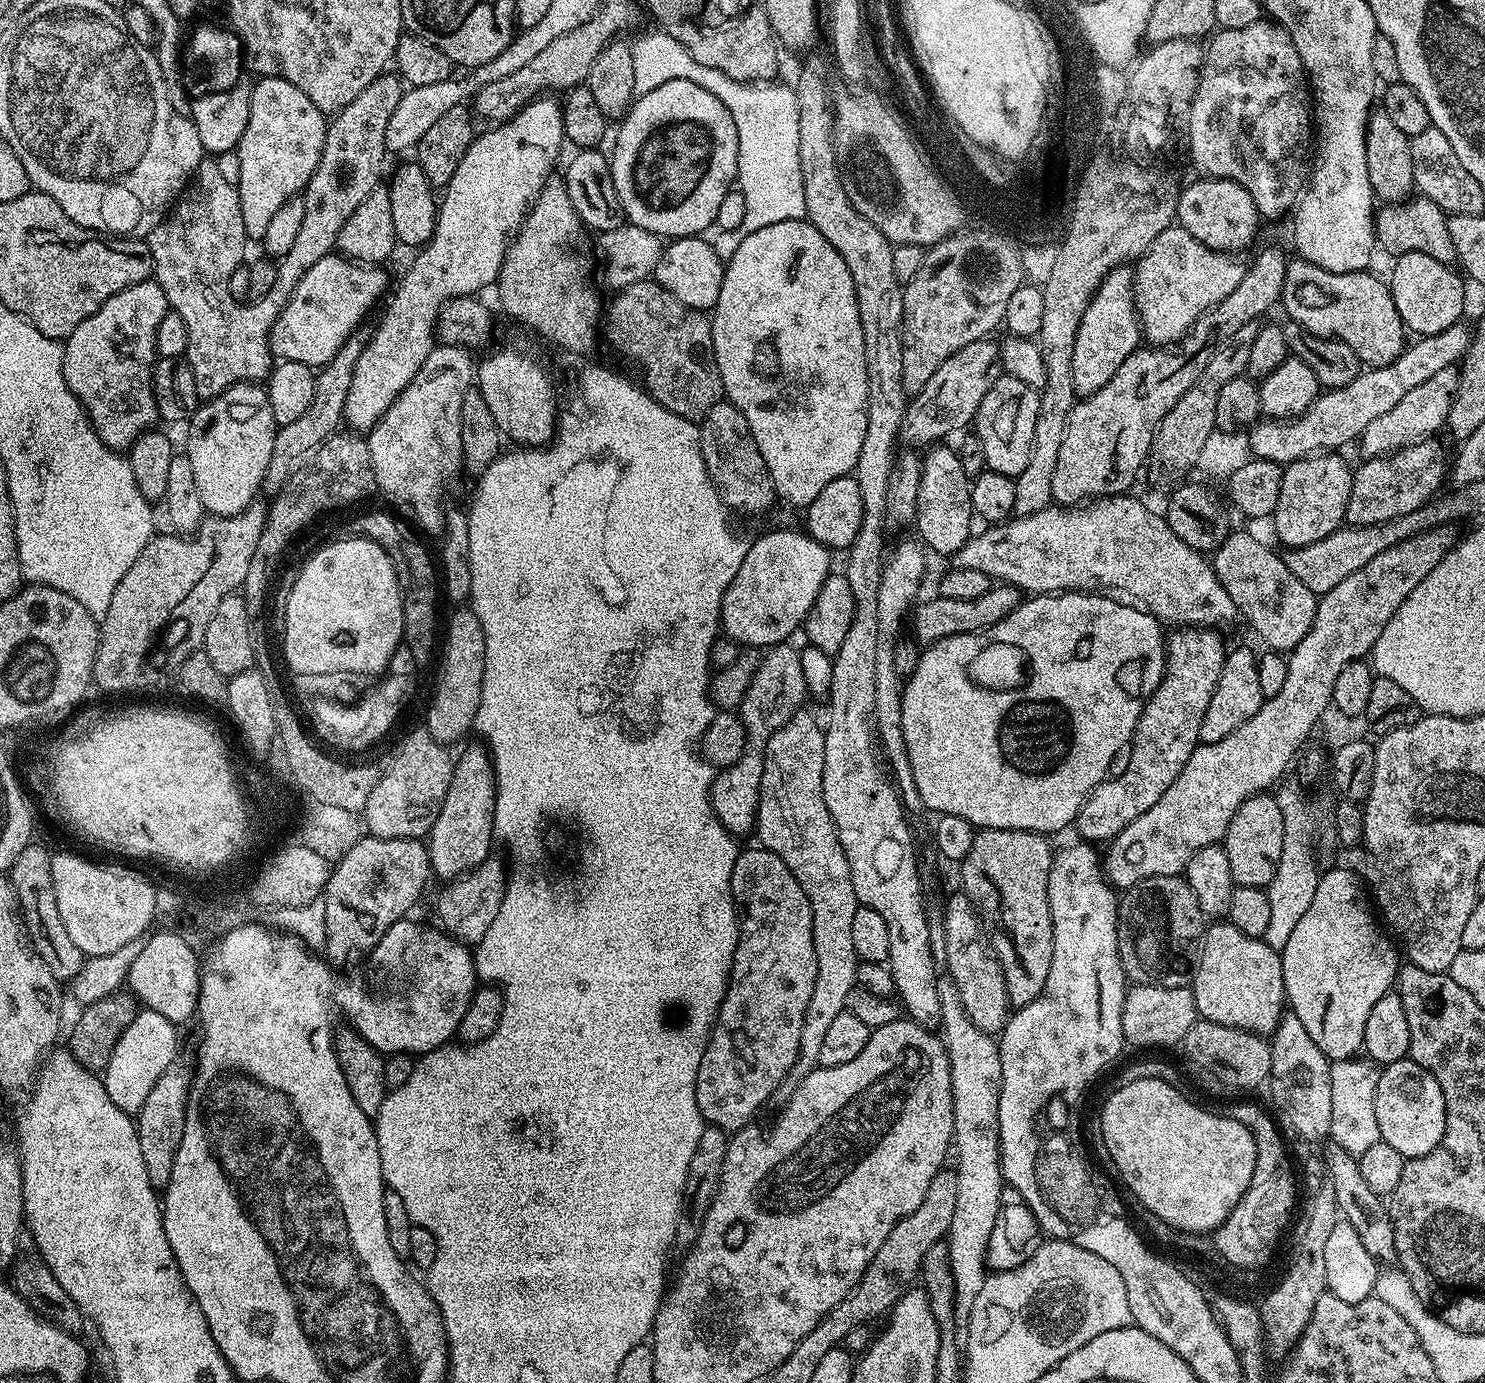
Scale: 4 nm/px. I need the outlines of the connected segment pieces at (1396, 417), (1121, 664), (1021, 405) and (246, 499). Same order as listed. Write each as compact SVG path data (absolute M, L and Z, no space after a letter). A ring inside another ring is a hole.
M1455 367L1438 370L1432 378L1422 382L1422 386L1414 386L1410 394L1399 399L1398 404L1386 414L1374 418L1370 426L1360 435L1358 447L1361 457L1387 456L1389 452L1397 452L1408 444L1416 444L1420 440L1429 439L1439 428L1443 429L1448 423L1452 399L1456 396L1460 373Z
M1095 592L1036 594L1025 599L993 628L982 632L967 632L961 636L947 636L921 651L917 669L903 685L900 701L902 738L906 740L910 770L914 772L914 782L918 786L918 794L922 794L925 809L933 808L936 814L958 814L958 818L966 818L966 822L977 829L1001 828L1053 834L1075 821L1086 798L1113 771L1111 768L1116 755L1120 751L1121 755L1129 747L1136 723L1144 709L1144 701L1154 690L1158 690L1166 667L1166 632L1163 632L1165 629L1161 621L1143 607L1131 603L1119 604L1116 600L1119 599ZM983 668L988 668L988 684L984 684L980 677Z
M1001 374L982 398L974 421L974 434L982 442L986 468L989 472L1015 477L1026 470L1034 442L1034 426L1040 413L1040 394L1037 389L1011 374Z
M256 382L231 384L220 396L205 400L190 417L192 429L188 432L186 455L194 466L194 479L198 495L202 498L205 513L213 516L240 516L257 499L264 487L264 475L273 453L274 438L278 429L274 410L270 410L268 389Z

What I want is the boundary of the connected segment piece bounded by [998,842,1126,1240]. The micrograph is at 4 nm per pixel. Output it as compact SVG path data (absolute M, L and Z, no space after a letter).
M1075 842L1069 848L1064 848L1055 853L1052 858L1052 865L1050 866L1050 882L1048 883L1048 901L1050 902L1050 918L1052 919L1052 929L1054 930L1054 950L1050 958L1050 974L1046 974L1046 986L1042 990L1042 994L1038 994L1038 998L1034 998L1034 1002L1023 1004L1021 1008L1015 1009L1008 1017L1008 1023L1004 1026L1004 1031L999 1033L998 1043L1000 1046L1000 1061L1002 1062L1002 1078L1000 1079L1000 1101L998 1102L998 1126L1000 1127L1000 1169L1004 1175L1005 1185L1009 1189L1012 1188L1017 1197L1023 1200L1024 1203L1030 1206L1030 1210L1036 1215L1036 1221L1040 1223L1040 1231L1045 1237L1053 1240L1063 1240L1067 1235L1067 1225L1060 1221L1060 1217L1052 1213L1051 1208L1048 1208L1040 1196L1037 1195L1036 1183L1032 1177L1032 1153L1035 1148L1035 1141L1032 1138L1032 1128L1020 1128L1018 1124L1018 1116L1030 1116L1028 1122L1032 1124L1032 1114L1034 1108L1040 1102L1040 1096L1032 1096L1032 1108L1024 1110L1024 1078L1034 1078L1034 1080L1042 1080L1042 1072L1040 1068L1048 1068L1048 1080L1060 1088L1060 1086L1070 1086L1070 1092L1078 1092L1083 1086L1089 1086L1093 1083L1092 1079L1119 1054L1123 1048L1126 1048L1126 1041L1122 1034L1122 1002L1124 1001L1124 994L1126 991L1126 977L1124 975L1124 968L1120 965L1120 955L1118 954L1118 934L1116 933L1116 909L1118 907L1118 892L1108 882L1108 877L1104 874L1102 867L1101 853L1096 853L1091 843L1088 842Z

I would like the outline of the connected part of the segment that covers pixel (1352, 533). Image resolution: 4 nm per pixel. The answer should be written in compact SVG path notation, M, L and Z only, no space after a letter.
M1433 498L1428 503L1423 504L1418 510L1410 510L1410 514L1402 514L1390 522L1381 524L1366 524L1363 526L1341 526L1334 530L1334 534L1326 534L1318 542L1310 542L1310 546L1293 548L1287 553L1286 559L1290 566L1290 574L1302 582L1317 594L1323 594L1334 590L1342 578L1350 578L1370 558L1378 558L1382 550L1390 550L1398 542L1402 542L1411 536L1417 536L1420 532L1429 532L1430 529L1438 527L1440 524L1449 524L1456 522L1462 510L1462 504L1458 500L1440 500Z

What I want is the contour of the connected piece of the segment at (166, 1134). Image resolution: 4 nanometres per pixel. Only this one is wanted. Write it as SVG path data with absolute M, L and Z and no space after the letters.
M173 1066L152 1084L150 1094L142 1097L140 1111L135 1117L138 1146L142 1146L142 1162L146 1162L146 1174L150 1178L153 1188L163 1189L170 1182L172 1167L178 1154L178 1146L182 1146L182 1134L186 1126L186 1110L188 1109L188 1093L190 1091L190 1072L179 1066Z

